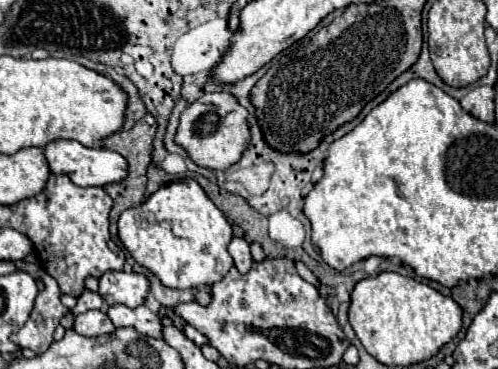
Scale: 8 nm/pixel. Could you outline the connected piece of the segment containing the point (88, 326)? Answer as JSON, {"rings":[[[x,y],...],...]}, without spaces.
{"rings":[[[90,310],[90,312],[84,312],[82,316],[76,316],[74,330],[82,336],[96,338],[96,336],[112,334],[116,328],[114,328],[114,324],[110,322],[110,318],[106,314],[102,314],[100,310]]]}

